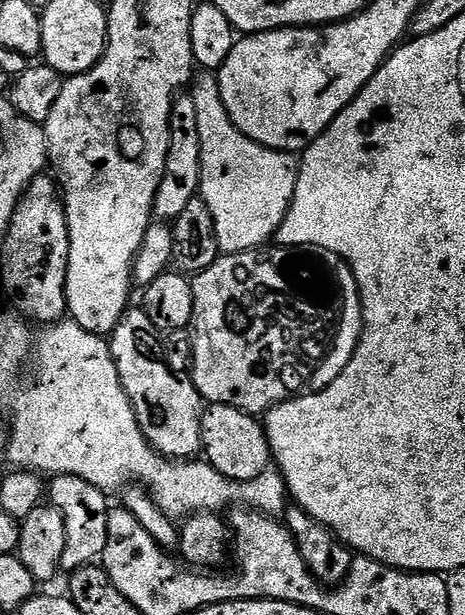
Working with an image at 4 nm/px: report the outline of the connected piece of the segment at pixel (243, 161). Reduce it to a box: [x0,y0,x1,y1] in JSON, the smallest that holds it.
[189,71,298,254]

